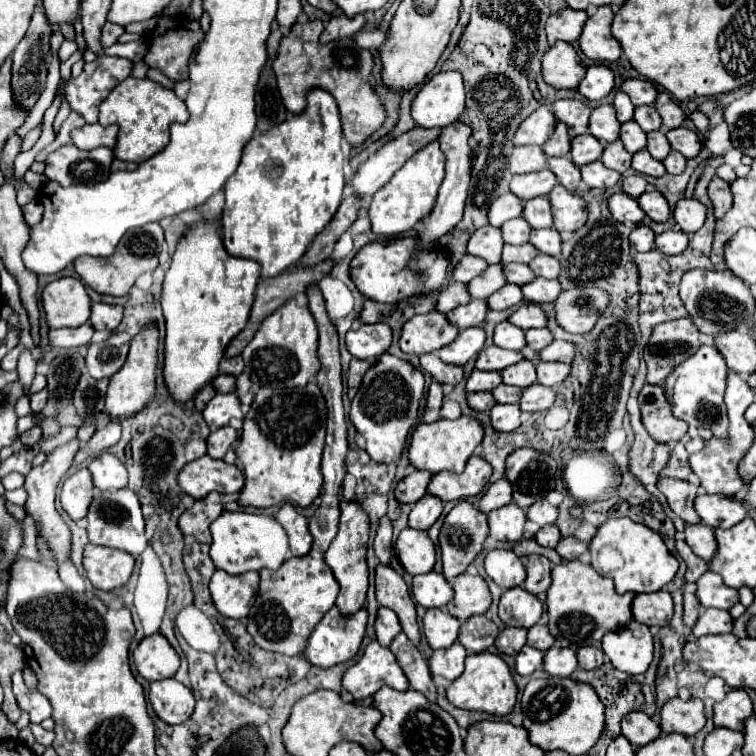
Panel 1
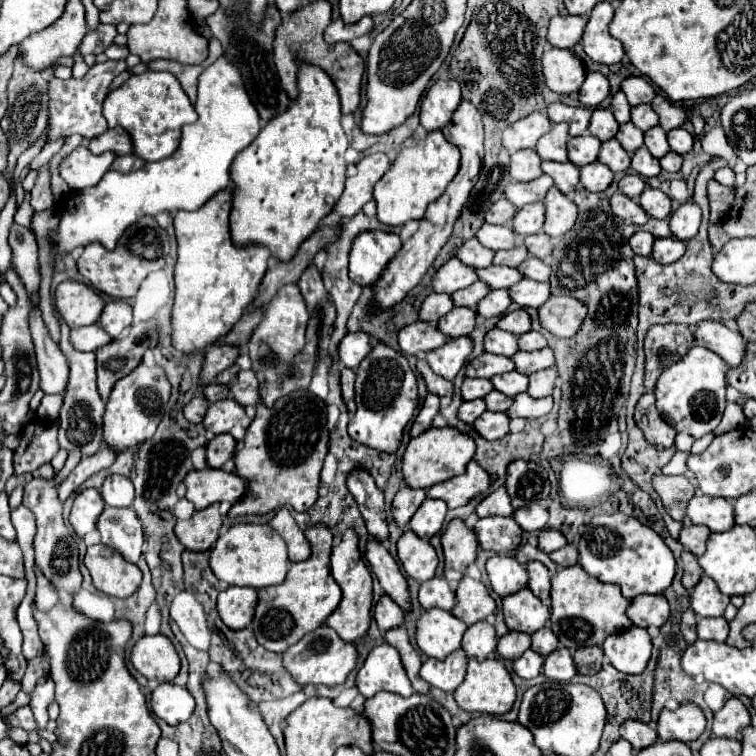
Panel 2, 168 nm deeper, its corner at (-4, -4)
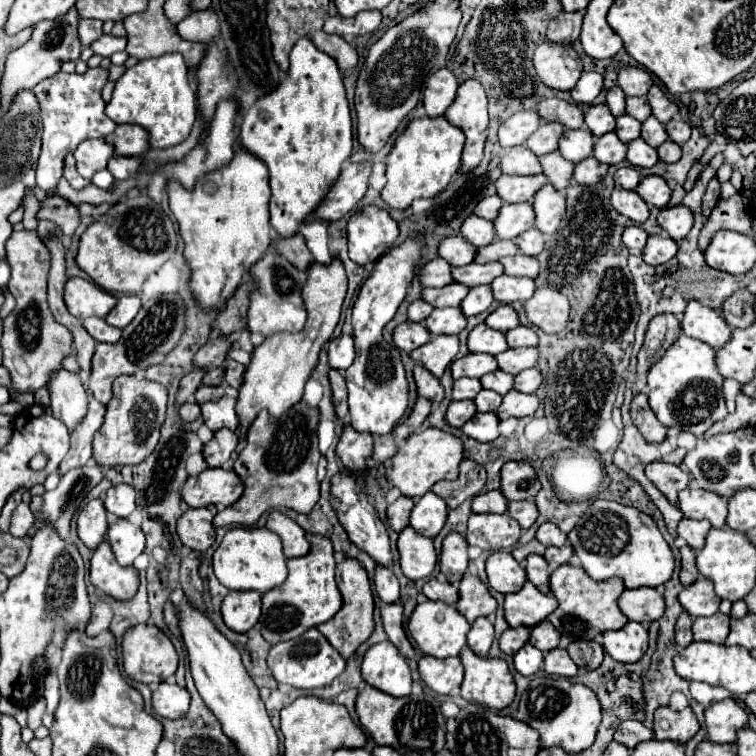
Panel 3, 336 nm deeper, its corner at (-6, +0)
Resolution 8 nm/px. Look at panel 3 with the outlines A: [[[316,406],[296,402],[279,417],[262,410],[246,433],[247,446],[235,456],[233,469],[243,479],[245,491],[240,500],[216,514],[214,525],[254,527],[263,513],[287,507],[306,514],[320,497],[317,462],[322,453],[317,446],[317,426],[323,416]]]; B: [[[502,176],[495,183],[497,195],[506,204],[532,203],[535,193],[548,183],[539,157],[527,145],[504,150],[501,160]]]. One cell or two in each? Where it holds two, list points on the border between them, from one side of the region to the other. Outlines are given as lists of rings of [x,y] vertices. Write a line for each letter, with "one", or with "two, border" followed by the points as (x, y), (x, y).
A: one
B: two, border (541, 173), (522, 174), (503, 174)

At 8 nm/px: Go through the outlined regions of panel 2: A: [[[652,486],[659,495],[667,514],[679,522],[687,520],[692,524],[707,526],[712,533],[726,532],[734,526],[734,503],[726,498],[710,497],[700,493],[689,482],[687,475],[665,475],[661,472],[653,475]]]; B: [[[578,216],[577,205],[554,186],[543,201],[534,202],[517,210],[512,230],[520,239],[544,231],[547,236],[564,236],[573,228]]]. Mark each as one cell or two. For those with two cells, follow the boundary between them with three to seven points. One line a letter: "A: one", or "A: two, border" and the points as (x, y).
A: two, border (697, 490), (686, 503), (684, 510), (686, 519)
B: two, border (542, 201), (544, 207), (542, 230)

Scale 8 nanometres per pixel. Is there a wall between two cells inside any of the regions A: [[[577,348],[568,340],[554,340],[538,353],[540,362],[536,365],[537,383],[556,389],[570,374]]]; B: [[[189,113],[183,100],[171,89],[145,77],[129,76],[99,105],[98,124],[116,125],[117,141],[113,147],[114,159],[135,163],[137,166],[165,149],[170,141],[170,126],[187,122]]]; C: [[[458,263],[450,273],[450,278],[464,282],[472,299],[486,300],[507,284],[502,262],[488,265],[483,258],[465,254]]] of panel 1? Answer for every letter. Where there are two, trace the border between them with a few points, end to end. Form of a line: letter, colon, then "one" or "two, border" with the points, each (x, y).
A: two, border (541, 361), (554, 360), (569, 364)
B: one
C: two, border (488, 265), (477, 275), (466, 285)

